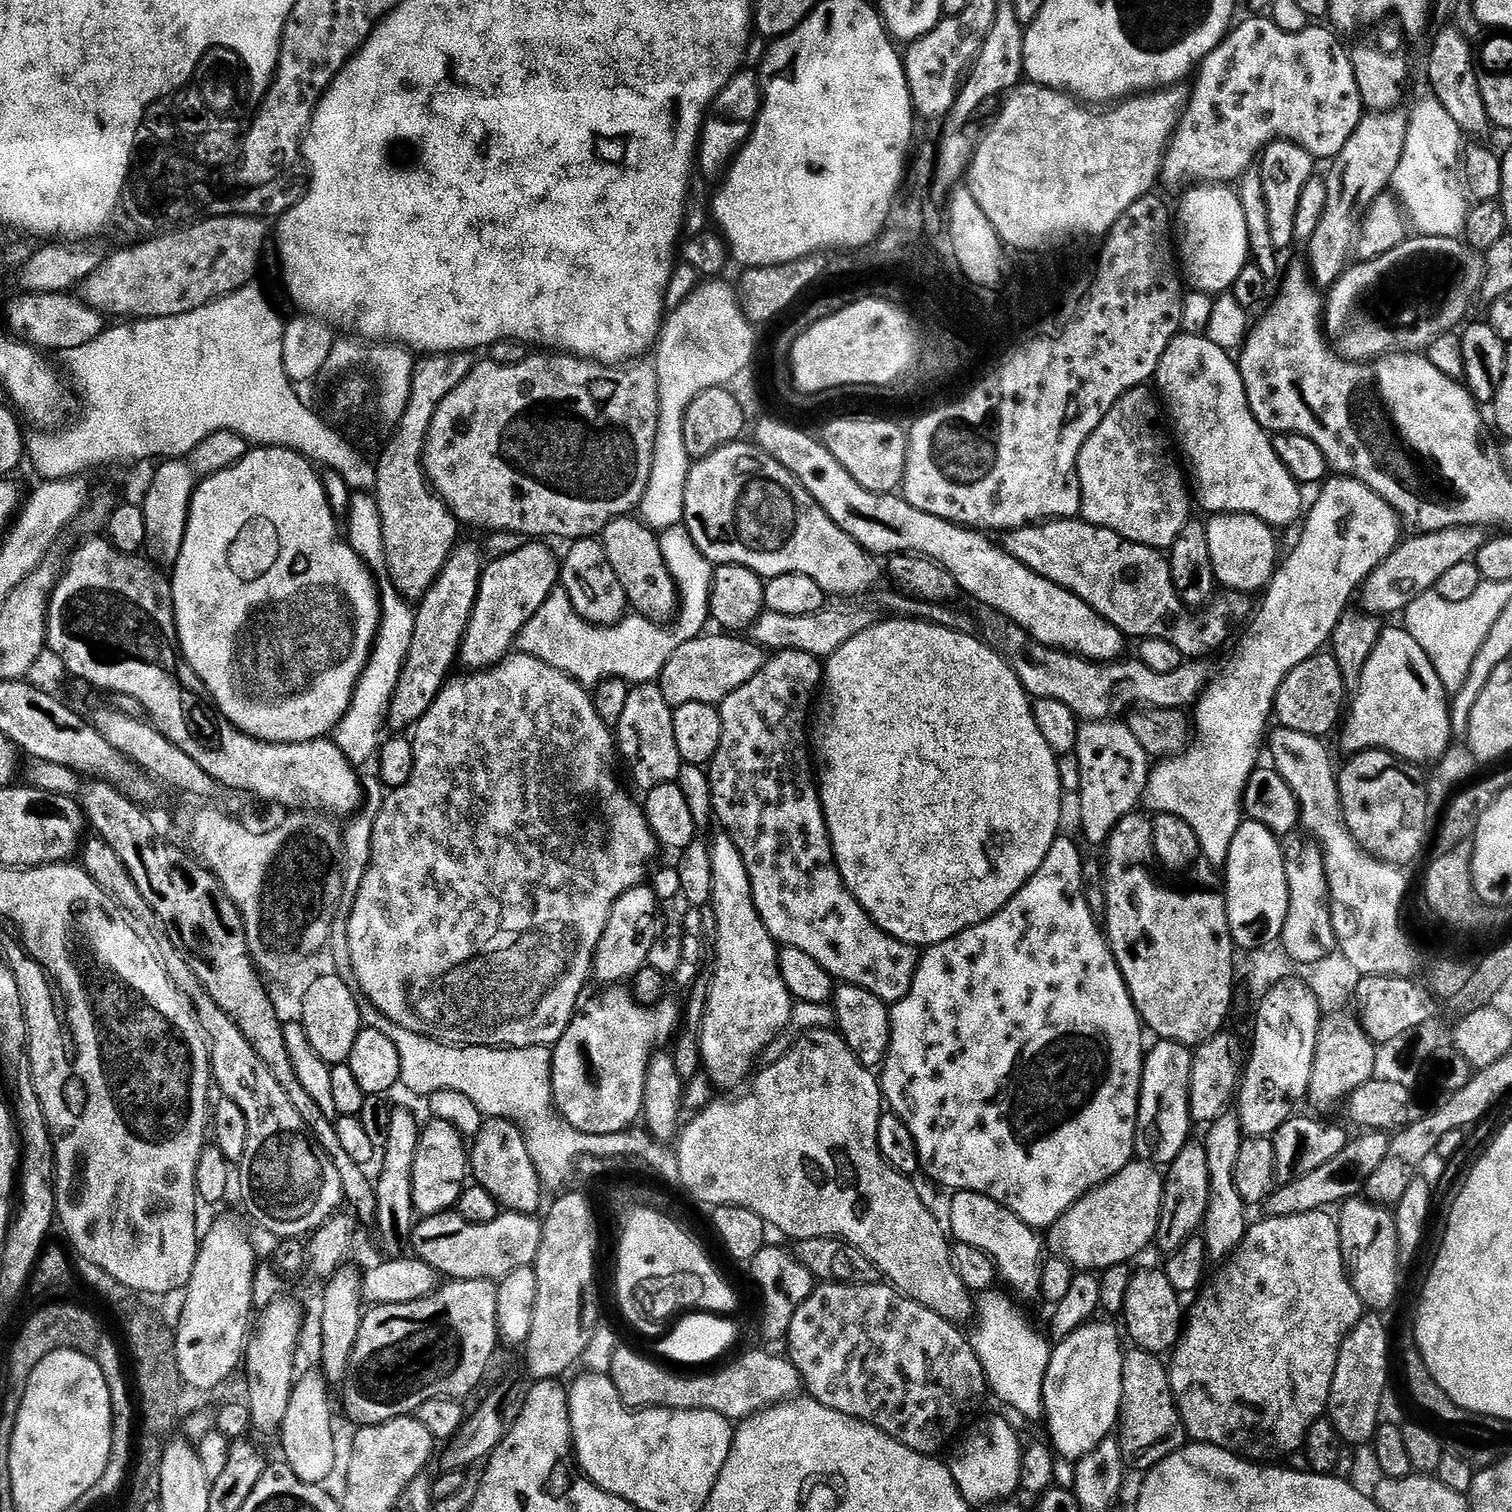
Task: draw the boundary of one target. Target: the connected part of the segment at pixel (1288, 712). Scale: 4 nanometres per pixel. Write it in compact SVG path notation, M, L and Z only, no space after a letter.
M1324 650L1306 658L1306 662L1294 666L1294 670L1286 674L1282 686L1278 686L1274 716L1281 728L1324 738L1327 732L1335 730L1336 723L1344 712L1344 698L1346 699L1346 691L1342 670L1333 653Z

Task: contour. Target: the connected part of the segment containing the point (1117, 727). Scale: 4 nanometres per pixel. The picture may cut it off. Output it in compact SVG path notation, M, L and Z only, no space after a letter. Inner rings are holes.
M1085 721L1081 723L1078 732L1078 742L1076 743L1076 751L1075 756L1078 758L1079 769L1082 773L1082 782L1080 783L1080 790L1078 793L1078 799L1080 799L1080 824L1082 826L1082 832L1087 840L1090 843L1091 847L1100 848L1103 847L1109 837L1112 836L1113 830L1116 828L1117 823L1121 820L1122 817L1131 815L1137 808L1135 808L1140 800L1143 799L1145 792L1147 791L1148 785L1148 773L1150 773L1152 766L1150 763L1150 757L1148 752L1142 746L1140 742L1138 742L1138 738L1134 737L1132 729L1128 727L1127 723L1120 722L1120 724L1114 724L1114 721Z

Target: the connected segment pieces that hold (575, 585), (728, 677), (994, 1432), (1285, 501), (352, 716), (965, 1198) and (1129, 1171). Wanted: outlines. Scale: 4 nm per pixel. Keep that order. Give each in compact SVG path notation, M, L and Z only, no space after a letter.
M581 538L569 548L570 554L562 562L560 580L575 610L585 621L596 626L619 624L627 615L630 605L617 574L605 556L603 545L594 538Z
M722 632L718 634L704 634L686 641L667 662L658 683L670 707L677 708L692 701L719 705L764 668L768 658L760 645L742 636Z
M988 1416L985 1420L979 1420L967 1429L966 1435L959 1441L960 1449L957 1450L956 1457L950 1460L950 1467L954 1482L968 1504L996 1506L1011 1501L1017 1495L1024 1453L1022 1445L1020 1446L1020 1436L1012 1429L1010 1421L1003 1420L1000 1416Z
M1179 333L1160 360L1157 382L1163 403L1167 411L1168 408L1170 410L1179 449L1185 459L1188 458L1192 463L1192 472L1196 475L1194 492L1198 497L1199 507L1201 504L1208 514L1257 516L1276 530L1294 523L1299 518L1300 511L1302 516L1305 508L1304 496L1300 493L1303 492L1301 485L1297 484L1290 470L1286 470L1282 458L1278 458L1271 435L1265 432L1254 418L1249 399L1246 398L1245 383L1242 382L1239 365L1229 351L1216 346L1205 335Z
M392 586L381 587L380 593L380 631L372 645L372 655L368 658L356 689L352 695L352 705L334 729L336 745L346 754L354 766L361 766L377 755L382 744L380 727L385 727L388 707L399 684L404 663L411 646L415 630L416 612L413 605L404 599Z
M956 1192L952 1200L950 1232L959 1243L976 1247L992 1259L997 1273L1020 1296L1040 1296L1040 1240L1035 1231L1023 1224L1006 1206L977 1192Z
M1139 1162L1128 1164L1114 1179L1107 1180L1105 1184L1099 1184L1093 1192L1086 1193L1058 1223L1052 1225L1050 1235L1052 1248L1056 1251L1053 1253L1059 1259L1072 1265L1076 1270L1105 1270L1127 1265L1139 1252L1147 1250L1148 1243L1156 1236L1156 1231L1160 1232L1162 1228L1160 1214L1165 1211L1166 1180L1163 1175L1159 1176L1156 1173L1159 1171L1151 1163L1140 1163L1144 1164Z

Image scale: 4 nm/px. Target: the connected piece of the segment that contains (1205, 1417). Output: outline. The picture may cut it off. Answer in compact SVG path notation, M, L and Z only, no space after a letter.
M1324 1210L1298 1213L1293 1216L1272 1216L1261 1224L1254 1223L1247 1229L1247 1237L1242 1250L1227 1261L1228 1269L1216 1280L1216 1285L1199 1297L1200 1301L1192 1308L1192 1317L1187 1317L1186 1331L1181 1335L1179 1344L1171 1353L1168 1377L1172 1383L1172 1393L1176 1396L1176 1405L1180 1407L1180 1416L1184 1419L1184 1428L1189 1437L1201 1444L1213 1444L1222 1450L1253 1462L1280 1462L1283 1456L1292 1456L1303 1449L1308 1431L1313 1424L1327 1413L1328 1399L1332 1393L1332 1383L1336 1381L1336 1367L1340 1361L1340 1347L1356 1329L1366 1312L1352 1285L1349 1269L1346 1267L1344 1252L1340 1246L1340 1225L1335 1215L1327 1216Z

